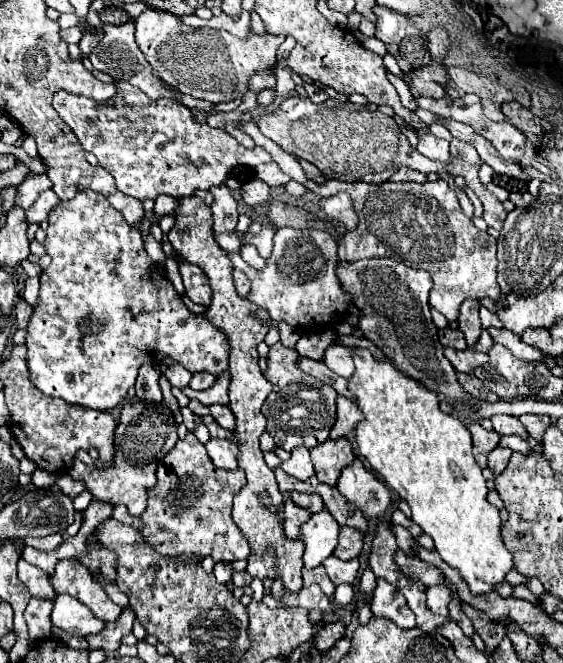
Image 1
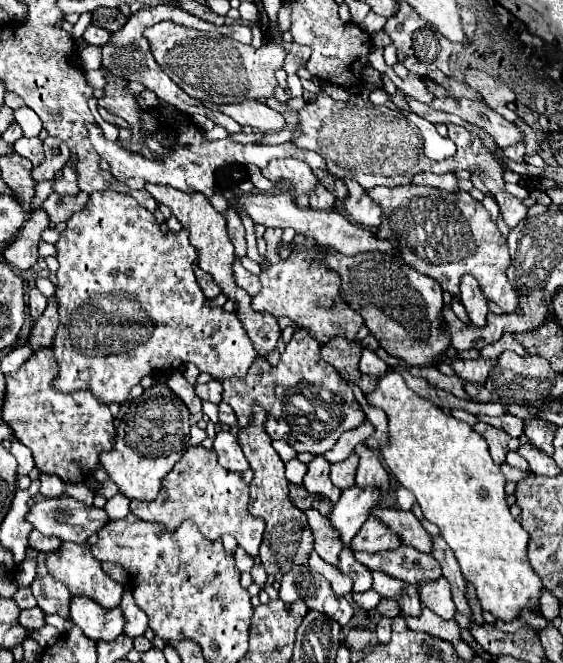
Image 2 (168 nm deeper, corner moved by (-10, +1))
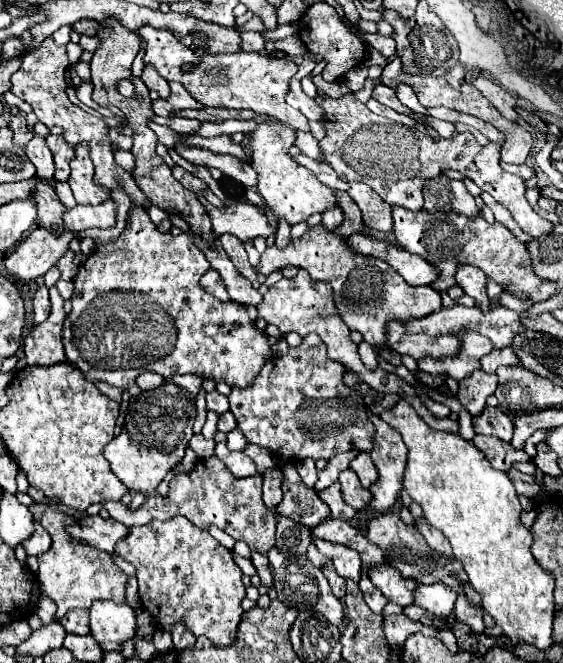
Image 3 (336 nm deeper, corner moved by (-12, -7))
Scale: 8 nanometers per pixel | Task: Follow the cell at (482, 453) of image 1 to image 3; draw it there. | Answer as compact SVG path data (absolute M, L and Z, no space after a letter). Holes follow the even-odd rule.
M476 435L474 437L474 445L488 457L488 461L490 461L490 465L494 469L500 469L504 473L508 473L514 463L526 463L526 461L530 461L530 457L528 457L526 451L514 449L510 443L504 443L500 439Z

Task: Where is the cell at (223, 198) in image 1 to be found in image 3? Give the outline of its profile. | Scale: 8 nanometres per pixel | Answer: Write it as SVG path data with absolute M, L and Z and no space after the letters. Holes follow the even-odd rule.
M224 233L224 235L220 237L220 241L222 241L224 251L226 251L226 253L228 253L228 257L232 259L234 267L238 269L238 273L240 273L240 275L244 275L250 283L252 283L252 281L256 281L256 271L254 271L254 267L248 263L244 243L242 243L236 235L228 235L228 233Z

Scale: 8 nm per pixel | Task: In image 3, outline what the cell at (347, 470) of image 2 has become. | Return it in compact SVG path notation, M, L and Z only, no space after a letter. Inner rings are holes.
M346 469L346 471L340 473L340 483L342 483L344 501L350 507L360 511L372 501L372 493L360 485L360 481L358 481L358 477L356 477L356 473L352 469Z

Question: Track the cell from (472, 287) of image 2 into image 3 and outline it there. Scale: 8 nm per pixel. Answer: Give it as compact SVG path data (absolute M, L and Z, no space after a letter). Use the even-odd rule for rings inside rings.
M462 263L456 271L456 283L464 289L466 295L474 297L482 311L488 311L488 295L486 295L486 275L474 265Z

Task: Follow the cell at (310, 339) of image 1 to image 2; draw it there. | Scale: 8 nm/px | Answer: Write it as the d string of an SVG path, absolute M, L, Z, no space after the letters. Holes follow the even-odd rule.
M368 335L366 339L354 339L352 343L346 337L334 337L322 345L322 361L334 365L342 379L354 381L366 393L376 387L374 377L358 371L358 359L362 355L362 349L368 347L378 347L378 341L372 335Z

